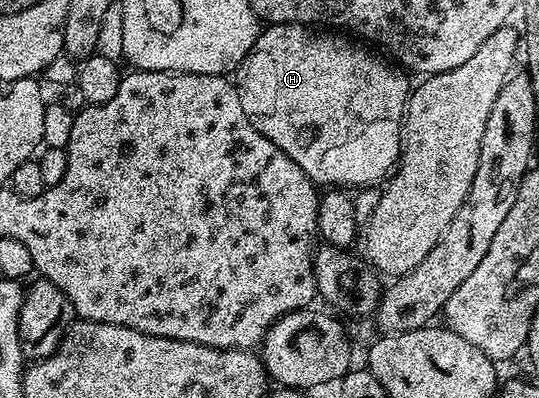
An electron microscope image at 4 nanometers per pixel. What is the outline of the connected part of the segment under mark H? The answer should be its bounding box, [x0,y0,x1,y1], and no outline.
[234,24,410,190]

